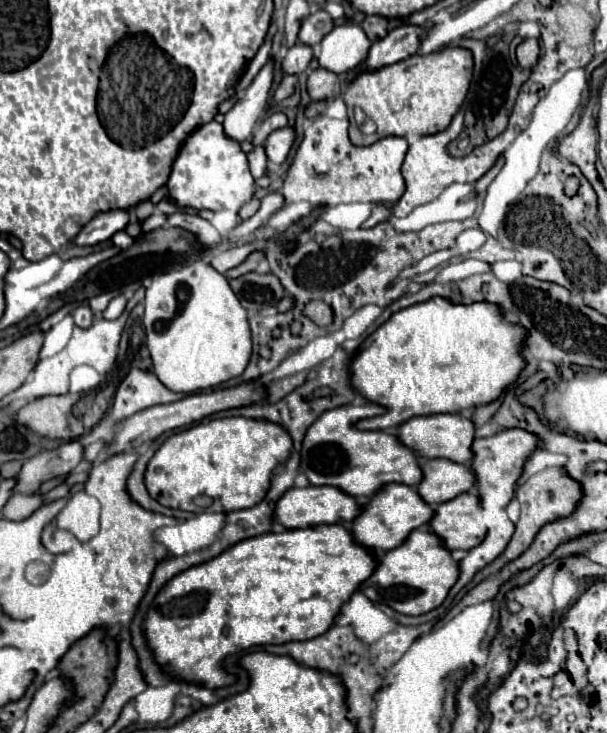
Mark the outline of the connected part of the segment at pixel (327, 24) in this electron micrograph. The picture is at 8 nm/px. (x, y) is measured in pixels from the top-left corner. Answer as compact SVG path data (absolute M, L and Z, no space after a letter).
M317 10L311 16L307 16L307 22L303 22L299 30L299 42L305 46L319 44L325 34L329 34L333 28L333 18L327 10Z

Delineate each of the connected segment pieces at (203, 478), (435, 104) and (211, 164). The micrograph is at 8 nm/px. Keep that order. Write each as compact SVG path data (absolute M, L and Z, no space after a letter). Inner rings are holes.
M243 416L213 418L209 422L199 422L187 430L169 436L149 460L143 480L149 496L167 508L179 508L195 514L233 512L233 510L251 508L265 498L273 468L285 462L289 458L289 452L291 452L291 438L277 424L263 420L249 420Z
M445 48L429 56L411 56L403 62L375 70L375 74L359 74L345 90L343 100L347 104L347 114L351 120L351 138L359 142L377 142L387 136L423 136L437 134L445 130L457 110L463 104L463 98L469 90L473 76L473 56L463 48ZM361 108L375 124L377 132L373 136L361 134L353 110Z
M209 122L197 128L183 144L177 160L173 162L173 172L167 180L169 196L187 208L197 210L231 210L239 208L253 196L255 180L247 168L247 156L241 152L239 142L225 138L219 122Z

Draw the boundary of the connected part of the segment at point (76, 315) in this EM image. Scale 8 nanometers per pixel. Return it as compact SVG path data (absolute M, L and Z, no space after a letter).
M83 304L77 306L77 308L73 310L73 320L75 320L77 326L89 328L91 322L93 322L93 312L91 312L91 308L89 308L89 306L83 306Z

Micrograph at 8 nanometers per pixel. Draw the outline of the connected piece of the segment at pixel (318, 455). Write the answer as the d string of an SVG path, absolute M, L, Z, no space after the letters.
M377 404L363 406L339 406L323 412L307 430L301 446L299 470L309 478L313 486L335 486L349 496L373 496L383 484L407 484L415 488L421 482L421 468L417 466L415 454L403 446L397 436L385 432L363 432L353 424L361 418L383 414L385 410Z

